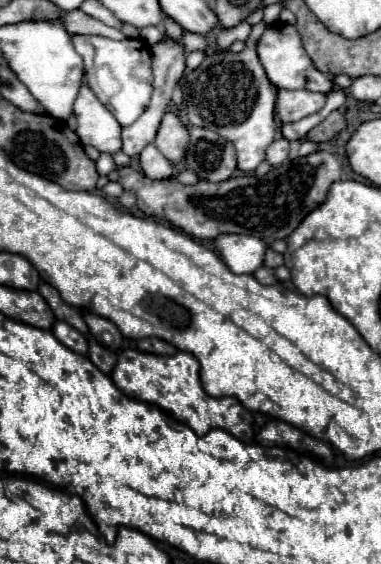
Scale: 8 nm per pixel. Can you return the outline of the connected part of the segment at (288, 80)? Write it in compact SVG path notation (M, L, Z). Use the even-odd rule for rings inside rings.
M272 24L264 30L264 34L258 40L258 58L270 78L270 82L278 88L288 88L288 90L312 90L312 92L322 92L328 94L334 86L332 78L316 70L316 66L310 62L310 56L306 54L300 34L296 26L290 24Z

